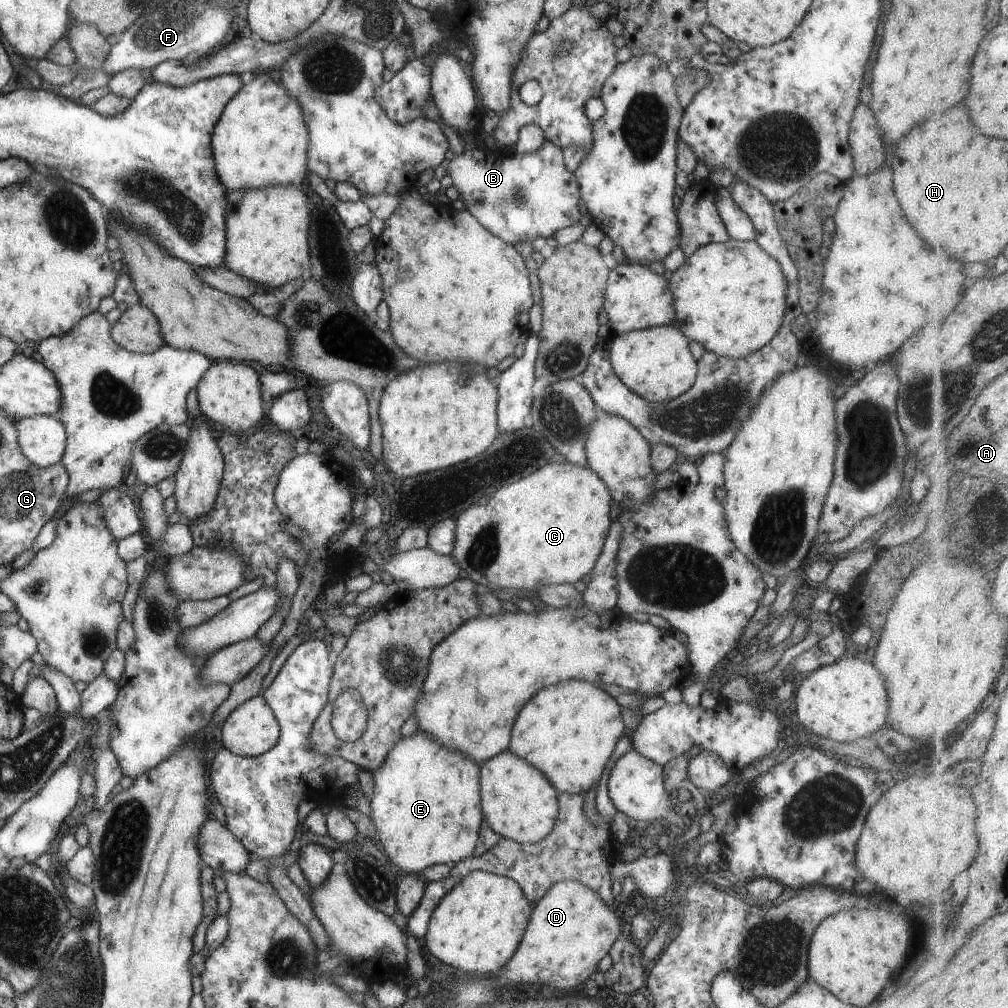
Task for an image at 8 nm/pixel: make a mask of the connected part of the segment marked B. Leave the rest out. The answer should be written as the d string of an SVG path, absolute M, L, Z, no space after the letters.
M545 140L533 152L515 153L503 156L499 149L492 145L481 148L475 146L464 149L448 163L445 173L451 178L452 185L457 189L460 200L466 210L493 236L497 236L506 244L532 242L537 236L550 241L555 230L575 225L580 219L578 202L578 185L572 173L564 166L562 150L555 144Z

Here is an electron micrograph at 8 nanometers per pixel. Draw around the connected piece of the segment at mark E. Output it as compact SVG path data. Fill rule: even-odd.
M415 732L401 737L387 752L385 760L372 773L373 796L369 804L369 818L375 826L375 841L389 863L406 874L420 874L433 865L452 865L474 855L478 831L483 821L479 798L479 768L467 760L463 752L453 752L435 742L433 736Z

